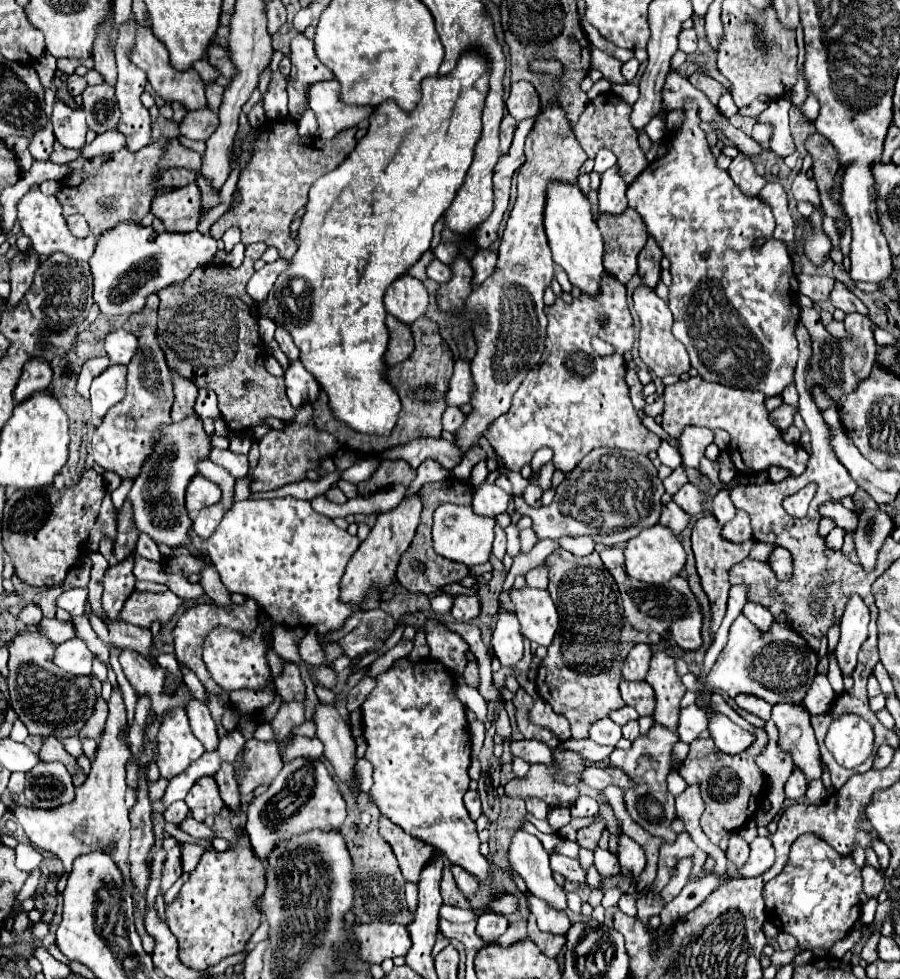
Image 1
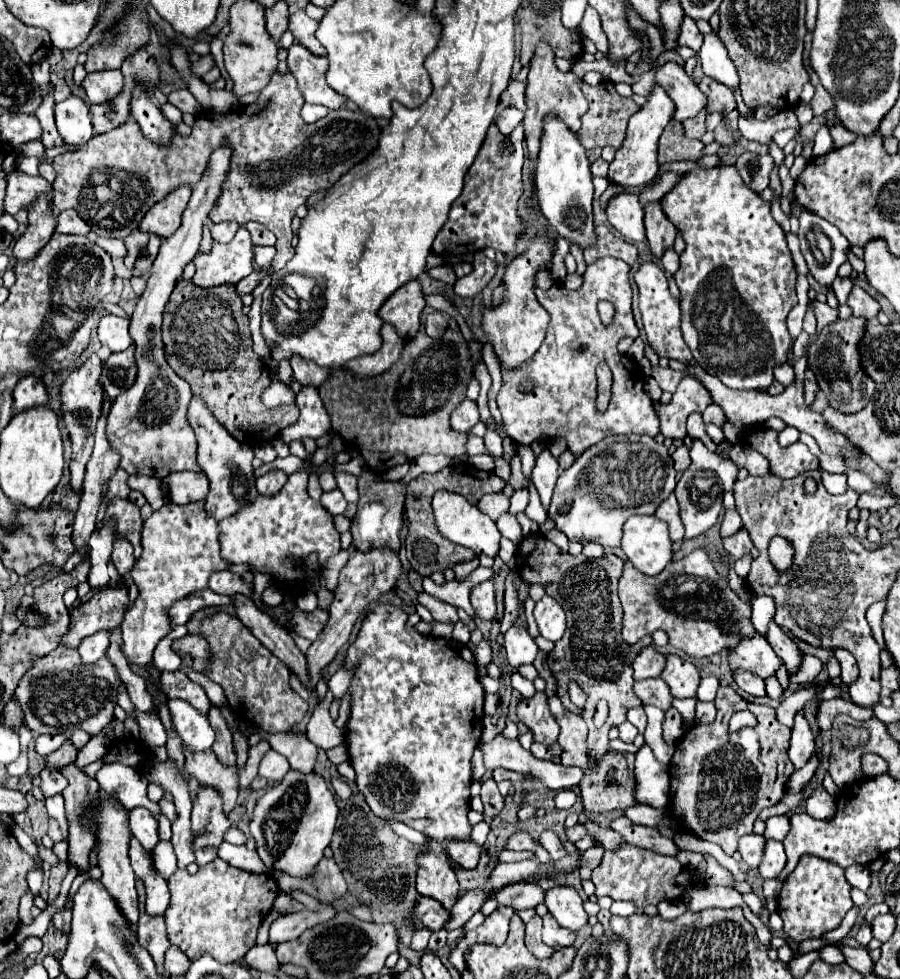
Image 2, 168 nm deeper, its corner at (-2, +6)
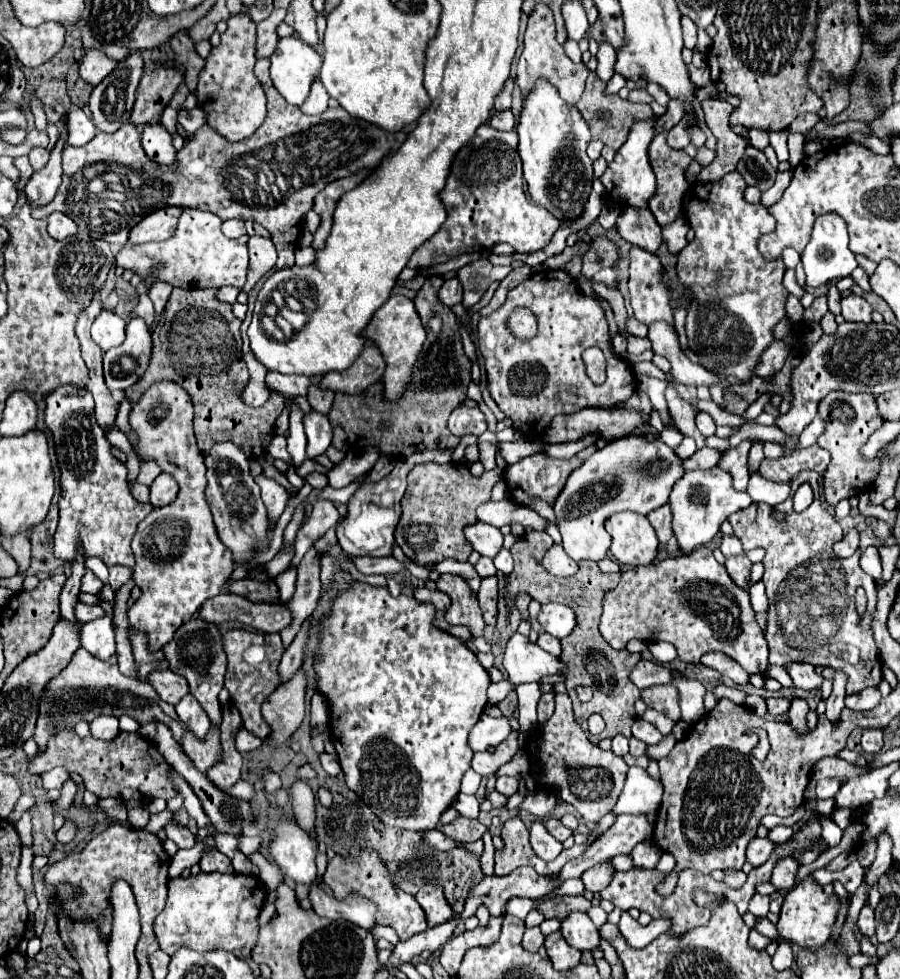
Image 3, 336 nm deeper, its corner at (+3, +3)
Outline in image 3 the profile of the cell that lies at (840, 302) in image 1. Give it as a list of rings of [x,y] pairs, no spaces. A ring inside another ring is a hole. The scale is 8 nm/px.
[[[850,293],[846,297],[842,297],[840,301],[842,305],[842,317],[846,321],[862,321],[862,323],[870,323],[870,313],[872,313],[872,307],[868,305],[866,299]]]

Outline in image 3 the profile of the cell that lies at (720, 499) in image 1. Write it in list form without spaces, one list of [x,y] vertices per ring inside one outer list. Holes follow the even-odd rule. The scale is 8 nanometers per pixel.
[[[724,537],[722,539],[722,545],[720,545],[724,557],[734,557],[734,555],[744,555],[744,549],[742,549],[742,543],[738,541],[738,537]]]

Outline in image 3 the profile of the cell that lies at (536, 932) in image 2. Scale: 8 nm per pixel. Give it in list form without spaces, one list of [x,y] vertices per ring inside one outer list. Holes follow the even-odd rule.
[[[540,927],[526,929],[526,933],[524,933],[524,945],[528,947],[528,951],[538,951],[542,943],[544,943],[544,935],[540,933]]]

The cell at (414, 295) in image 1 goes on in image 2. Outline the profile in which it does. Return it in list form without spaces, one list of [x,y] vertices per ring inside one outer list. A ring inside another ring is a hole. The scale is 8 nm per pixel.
[[[411,280],[405,286],[397,288],[387,298],[387,302],[379,310],[379,316],[385,322],[393,324],[399,336],[403,336],[403,340],[411,340],[411,336],[415,336],[415,332],[421,326],[423,308],[425,308],[423,288],[417,280]]]

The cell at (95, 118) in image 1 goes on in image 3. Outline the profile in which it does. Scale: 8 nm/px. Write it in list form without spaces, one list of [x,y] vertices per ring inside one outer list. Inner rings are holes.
[[[84,49],[84,59],[80,63],[80,77],[92,85],[98,85],[114,69],[114,59],[110,59],[100,49]]]

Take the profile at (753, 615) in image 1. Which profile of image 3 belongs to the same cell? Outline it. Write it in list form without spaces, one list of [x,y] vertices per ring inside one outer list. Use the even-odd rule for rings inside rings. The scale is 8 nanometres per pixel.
[[[790,663],[790,667],[786,669],[794,681],[794,687],[800,689],[820,689],[824,677],[820,673],[816,673],[814,665],[808,663]]]

